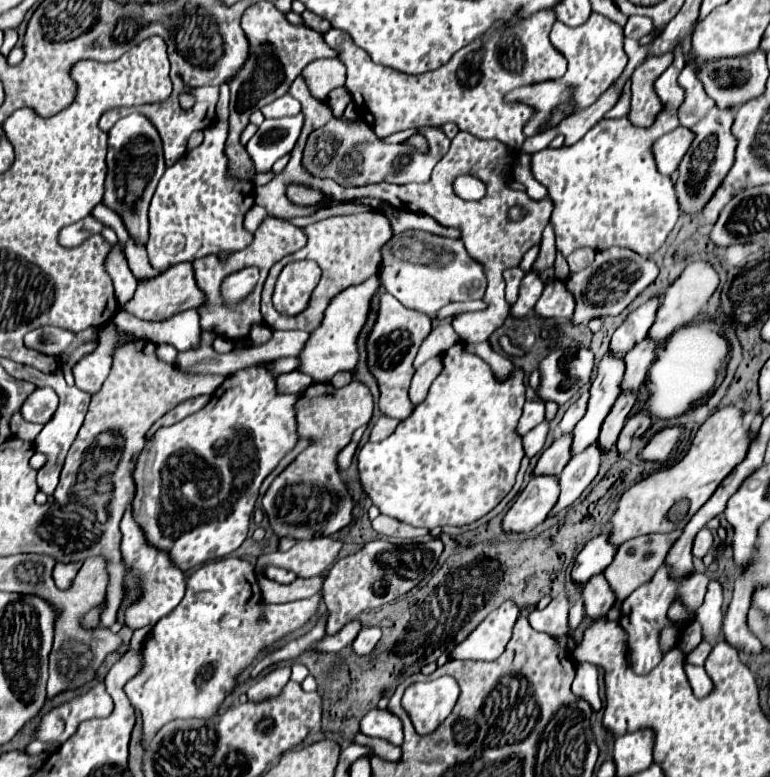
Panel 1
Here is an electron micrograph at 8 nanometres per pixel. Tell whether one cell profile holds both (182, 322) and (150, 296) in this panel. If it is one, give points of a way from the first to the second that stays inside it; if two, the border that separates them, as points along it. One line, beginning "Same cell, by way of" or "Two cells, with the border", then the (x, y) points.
Two cells, with the border (118, 308), (129, 312), (139, 319), (146, 320), (170, 319), (173, 315), (177, 315), (177, 313), (196, 308)

